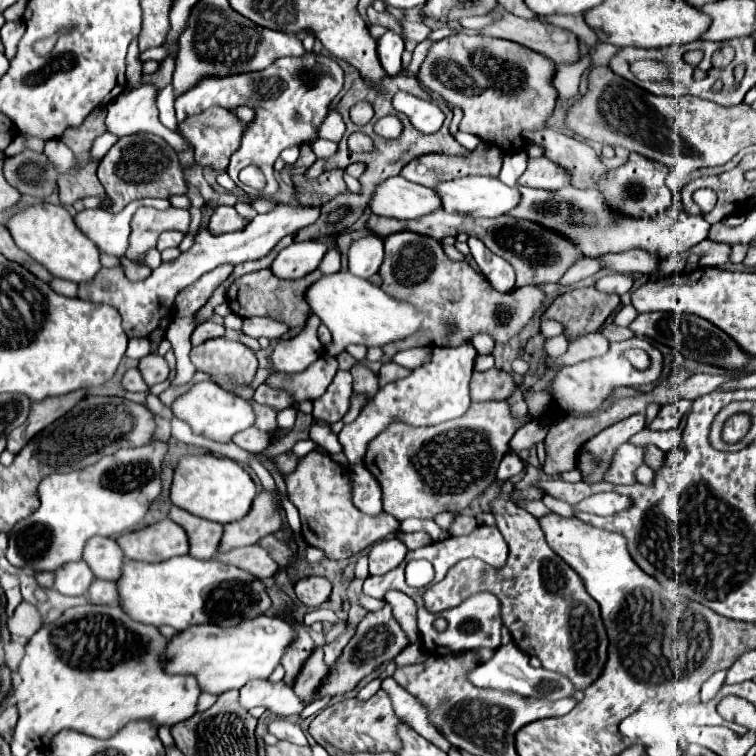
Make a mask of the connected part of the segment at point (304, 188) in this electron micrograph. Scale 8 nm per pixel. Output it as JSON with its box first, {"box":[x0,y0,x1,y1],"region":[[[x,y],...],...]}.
{"box":[292,168,348,206],"region":[[[340,168],[328,170],[326,174],[320,174],[314,180],[306,178],[304,174],[294,174],[292,182],[294,182],[298,202],[308,204],[308,206],[322,206],[328,200],[332,200],[334,196],[348,190],[344,180],[342,180],[342,170]]]}

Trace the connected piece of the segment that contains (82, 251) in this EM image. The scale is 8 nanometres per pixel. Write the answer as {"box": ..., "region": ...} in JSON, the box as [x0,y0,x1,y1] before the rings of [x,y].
{"box":[6,202,100,282],"region":[[[40,202],[22,208],[8,222],[6,228],[14,240],[14,244],[32,256],[38,264],[46,266],[46,270],[70,282],[88,282],[100,270],[100,252],[98,248],[78,230],[74,228],[74,220],[64,206],[56,206],[50,202]]]}

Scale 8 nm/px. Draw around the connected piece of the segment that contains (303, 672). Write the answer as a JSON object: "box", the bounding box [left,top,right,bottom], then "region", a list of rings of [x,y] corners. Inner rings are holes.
{"box":[292,648,328,702],"region":[[[314,648],[314,652],[310,654],[310,658],[306,658],[298,676],[294,678],[294,688],[292,688],[294,694],[298,694],[298,698],[304,702],[312,700],[326,674],[328,674],[328,666],[324,662],[324,652],[322,648]]]}

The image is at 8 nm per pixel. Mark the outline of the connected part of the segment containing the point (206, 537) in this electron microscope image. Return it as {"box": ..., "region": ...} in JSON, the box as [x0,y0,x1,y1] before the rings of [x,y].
{"box":[168,506,222,560],"region":[[[176,506],[170,508],[168,518],[186,530],[190,556],[200,558],[200,560],[210,560],[218,554],[218,542],[222,538],[222,524],[198,518]]]}

